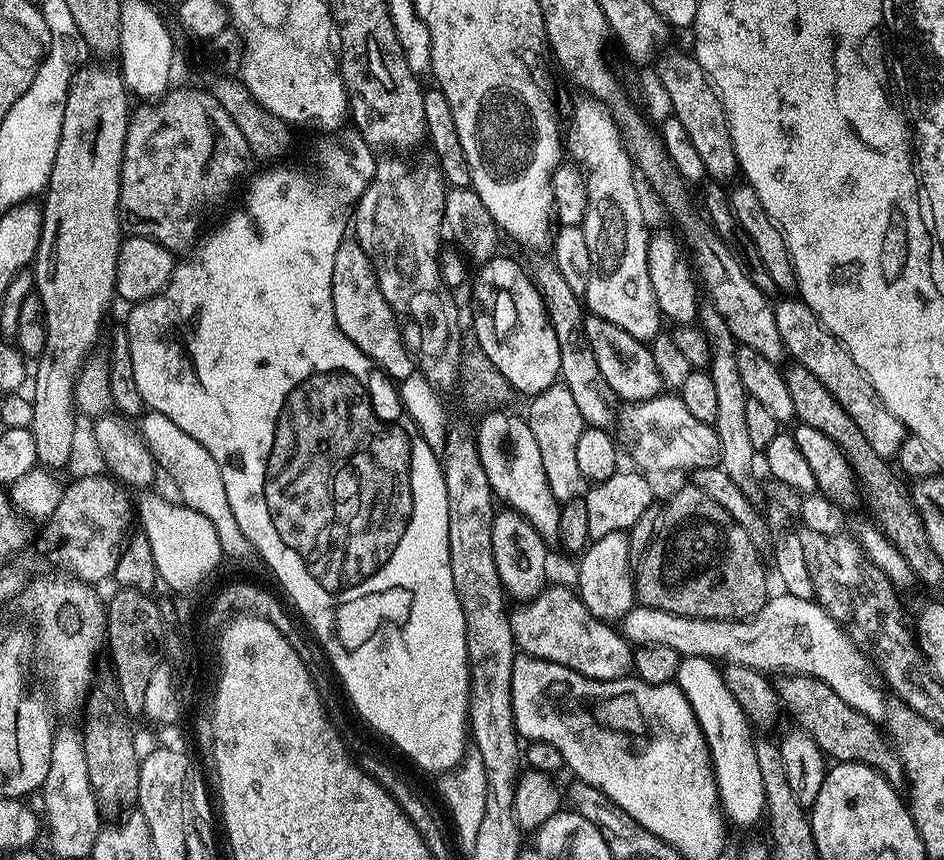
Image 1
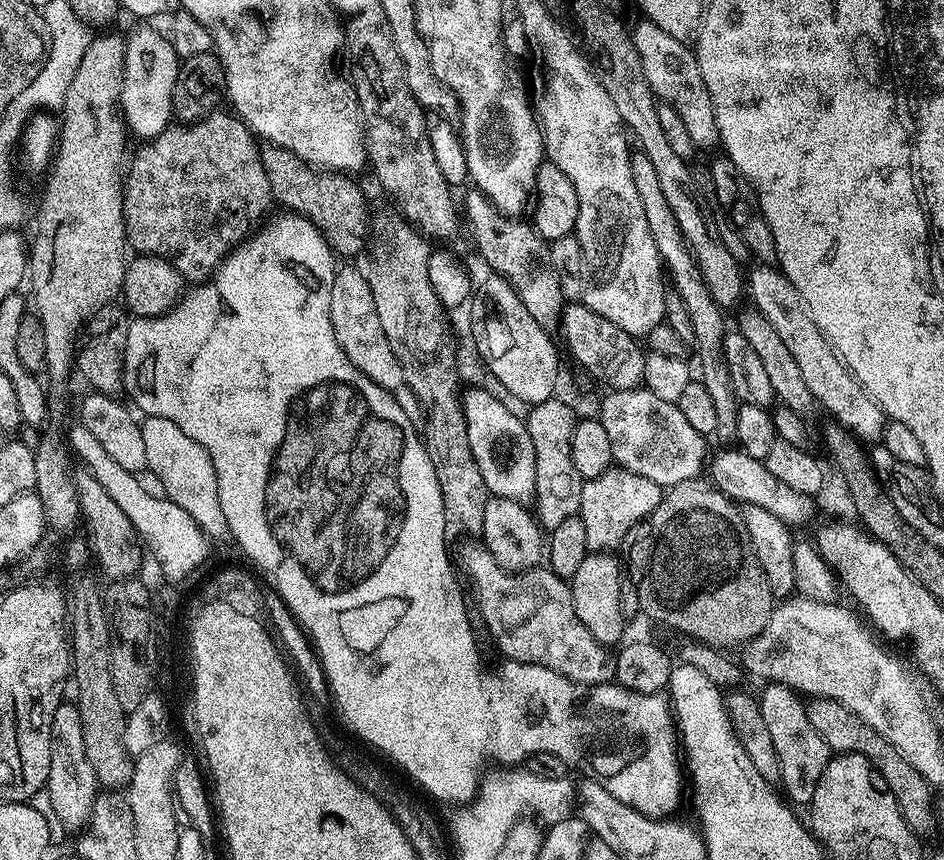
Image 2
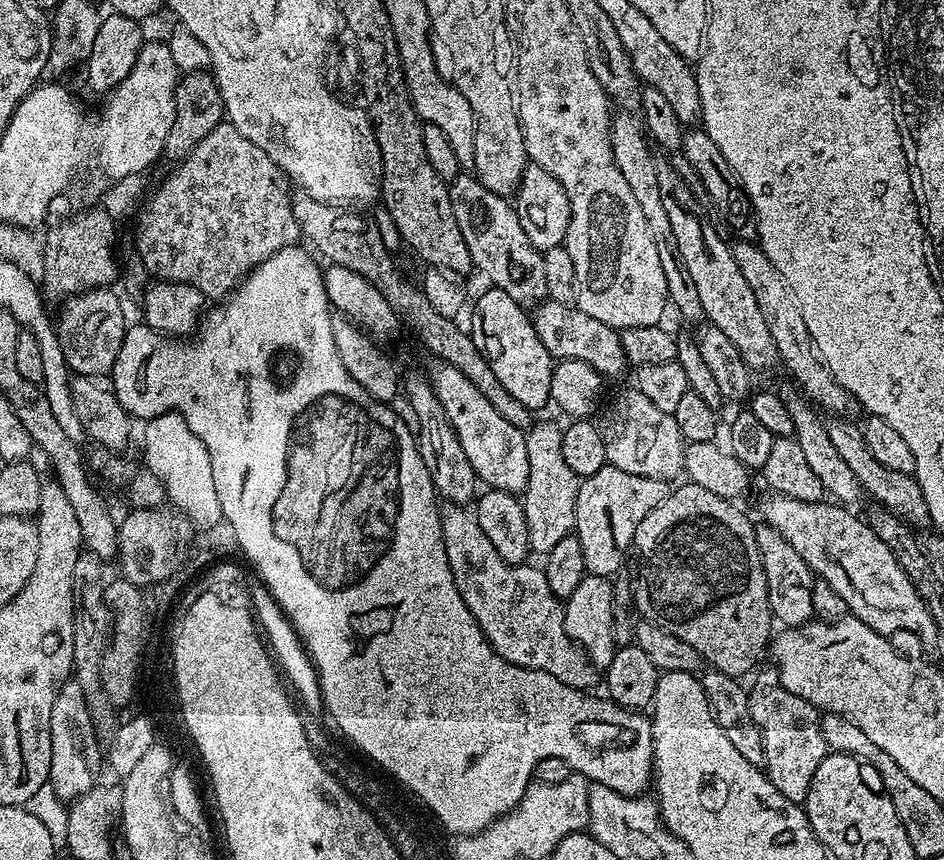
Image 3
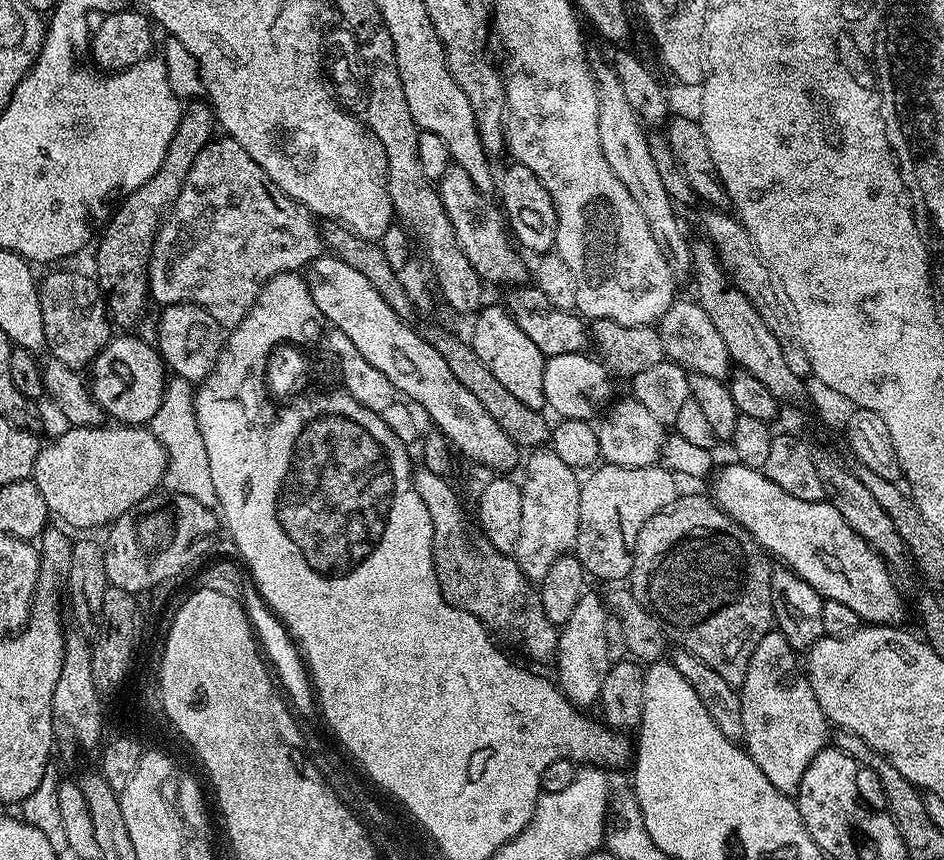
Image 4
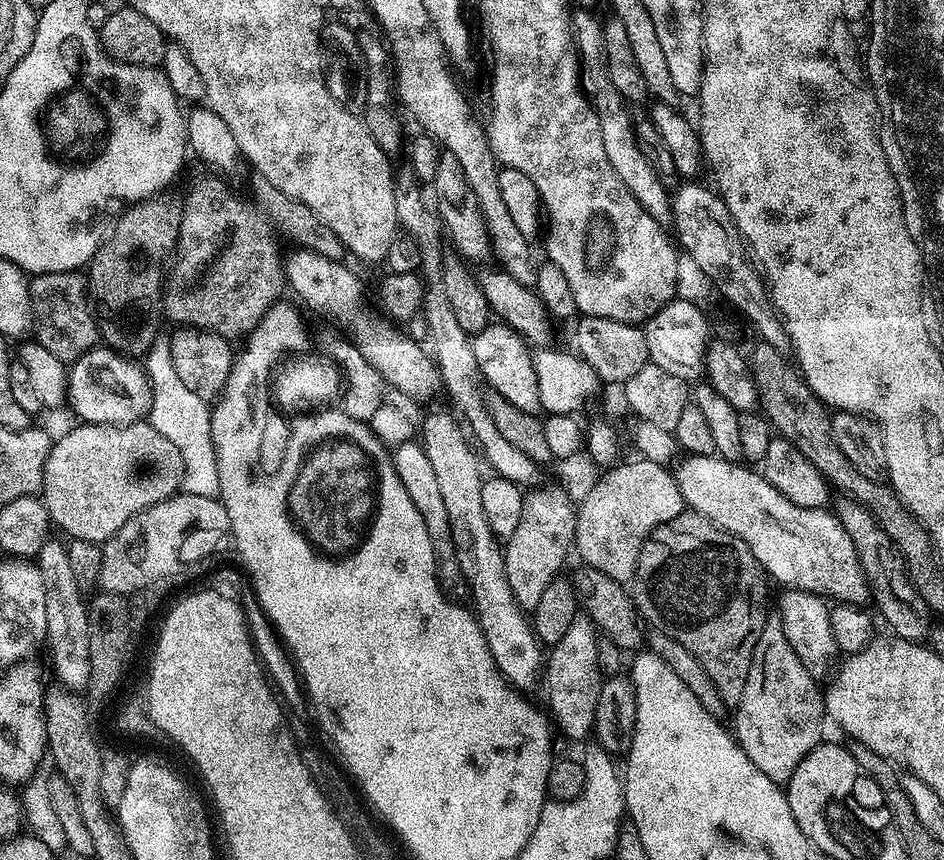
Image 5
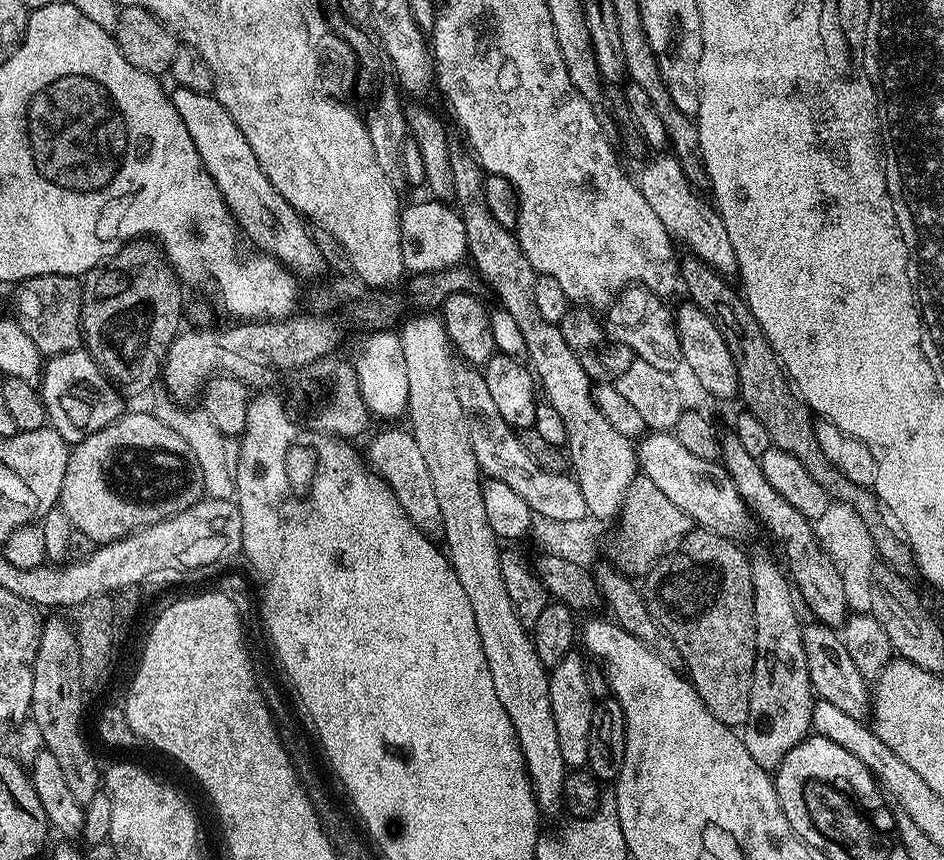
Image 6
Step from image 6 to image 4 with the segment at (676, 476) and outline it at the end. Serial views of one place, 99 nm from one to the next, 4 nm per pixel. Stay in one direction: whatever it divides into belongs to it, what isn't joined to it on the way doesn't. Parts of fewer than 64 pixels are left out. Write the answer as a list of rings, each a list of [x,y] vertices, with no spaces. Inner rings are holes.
[[[731,462],[716,476],[716,505],[734,522],[742,525],[769,557],[777,556],[785,568],[794,570],[825,600],[850,606],[861,621],[869,625],[896,626],[904,616],[904,600],[888,573],[885,557],[875,551],[845,522],[834,506],[827,502],[811,504],[786,494],[774,486],[758,468]]]

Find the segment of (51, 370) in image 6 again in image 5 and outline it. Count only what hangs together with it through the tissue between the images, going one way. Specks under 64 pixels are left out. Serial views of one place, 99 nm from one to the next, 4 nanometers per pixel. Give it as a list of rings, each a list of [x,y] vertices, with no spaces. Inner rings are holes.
[[[97,346],[91,348],[86,354],[82,354],[82,358],[78,358],[77,360],[71,361],[70,367],[67,369],[67,380],[68,380],[68,388],[66,391],[66,404],[67,407],[72,407],[72,412],[85,424],[134,424],[140,421],[143,421],[145,417],[149,415],[151,410],[151,386],[148,383],[148,375],[145,372],[143,367],[138,366],[136,368],[135,364],[137,364],[133,359],[127,358],[125,356],[120,355],[118,352],[112,351],[111,348],[107,346]]]

